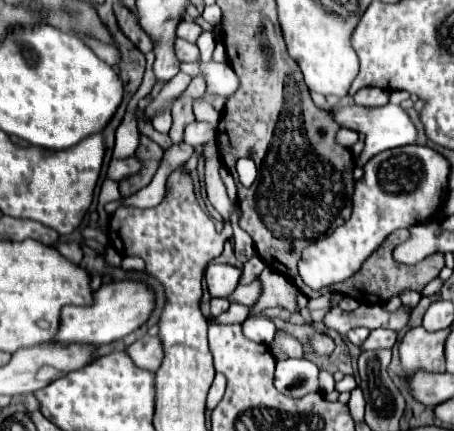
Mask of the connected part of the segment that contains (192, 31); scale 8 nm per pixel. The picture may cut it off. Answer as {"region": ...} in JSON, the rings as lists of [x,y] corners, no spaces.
{"region":[[[184,19],[182,23],[180,23],[180,27],[178,27],[178,37],[182,37],[182,39],[186,39],[186,41],[198,41],[198,37],[202,35],[202,27],[194,21],[194,19]]]}

